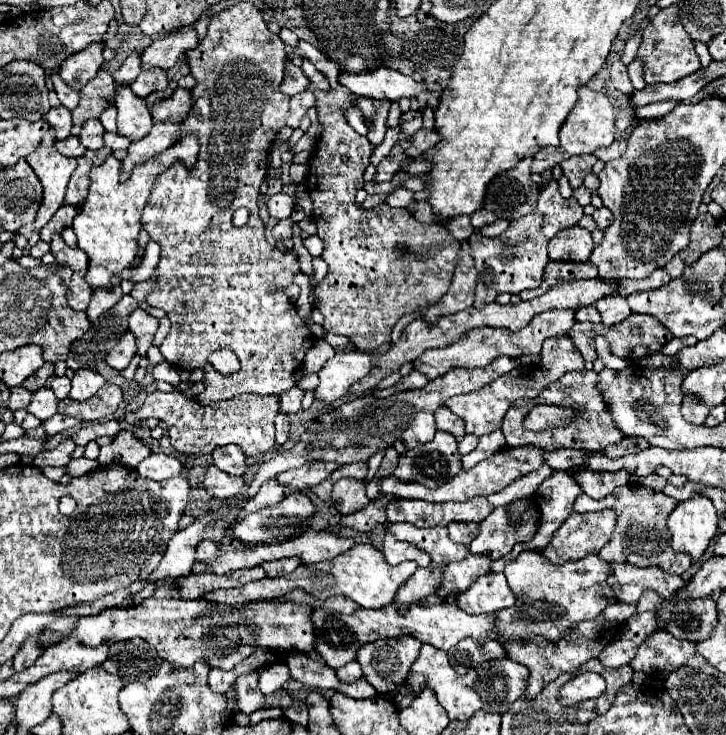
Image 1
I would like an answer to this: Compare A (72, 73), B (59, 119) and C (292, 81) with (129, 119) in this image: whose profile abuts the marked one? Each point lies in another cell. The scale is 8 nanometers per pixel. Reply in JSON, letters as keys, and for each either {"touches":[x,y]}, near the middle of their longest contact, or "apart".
{"A":"apart","B":"apart","C":"apart"}

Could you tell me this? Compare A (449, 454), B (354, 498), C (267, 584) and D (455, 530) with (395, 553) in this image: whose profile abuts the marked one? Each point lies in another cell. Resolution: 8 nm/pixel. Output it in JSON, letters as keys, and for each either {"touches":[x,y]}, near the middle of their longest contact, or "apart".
{"A":"apart","B":"apart","C":{"touches":[399,563]},"D":"apart"}

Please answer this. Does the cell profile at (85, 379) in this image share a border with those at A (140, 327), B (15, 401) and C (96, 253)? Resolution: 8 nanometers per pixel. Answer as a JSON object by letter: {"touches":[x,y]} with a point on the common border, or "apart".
{"A":"apart","B":"apart","C":"apart"}

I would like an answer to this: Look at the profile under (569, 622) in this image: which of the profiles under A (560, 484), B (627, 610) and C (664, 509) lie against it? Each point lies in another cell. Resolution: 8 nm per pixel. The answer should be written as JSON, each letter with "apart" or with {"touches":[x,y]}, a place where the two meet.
{"A":{"touches":[517,555]},"B":{"touches":[607,606]},"C":{"touches":[603,559]}}

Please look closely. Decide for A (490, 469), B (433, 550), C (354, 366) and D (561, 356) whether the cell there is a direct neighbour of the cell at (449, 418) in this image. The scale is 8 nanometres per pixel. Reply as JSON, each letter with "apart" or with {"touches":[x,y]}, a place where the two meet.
{"A":"apart","B":"apart","C":"apart","D":{"touches":[458,416]}}

